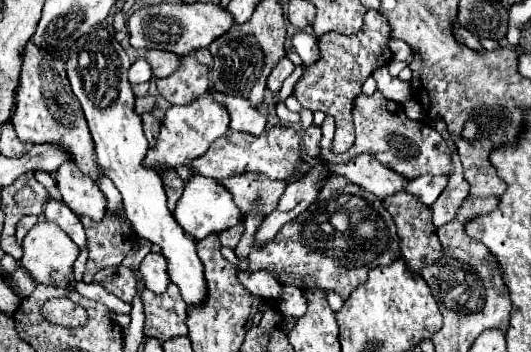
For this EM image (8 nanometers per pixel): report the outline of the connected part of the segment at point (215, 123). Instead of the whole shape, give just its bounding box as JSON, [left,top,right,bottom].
[146,91,230,167]

